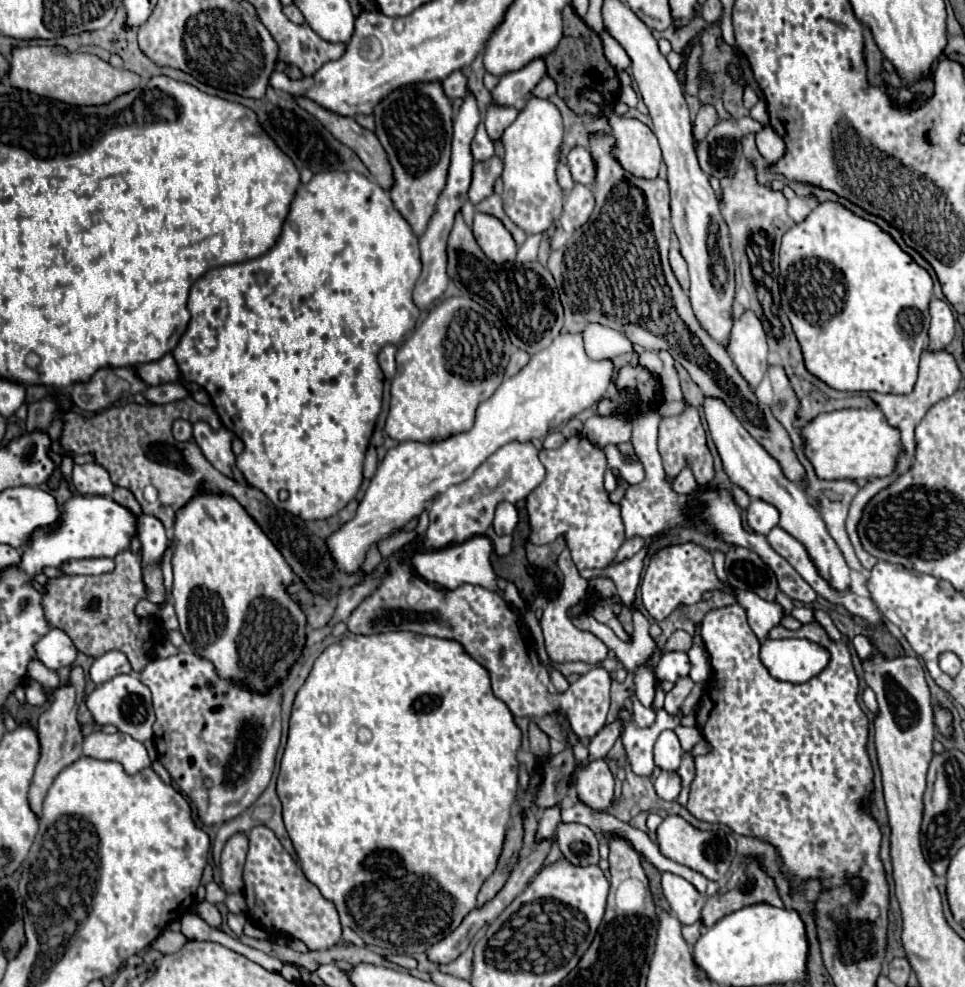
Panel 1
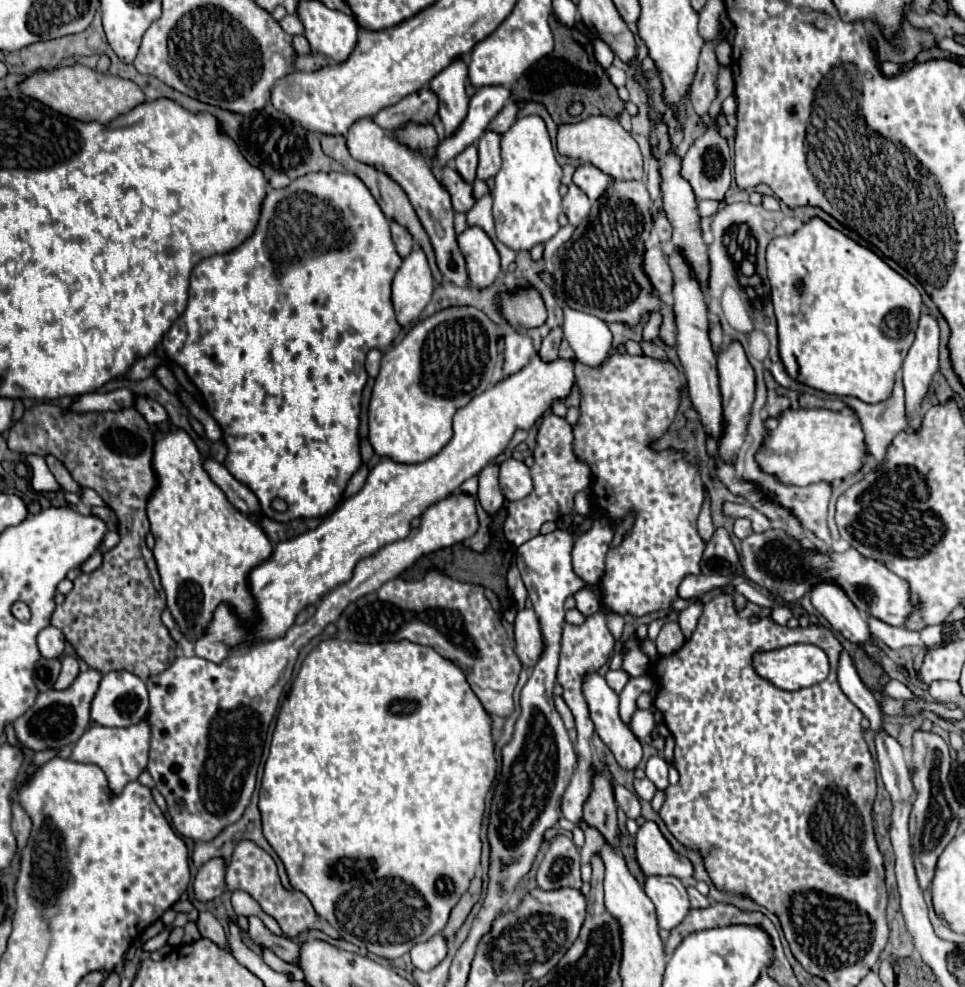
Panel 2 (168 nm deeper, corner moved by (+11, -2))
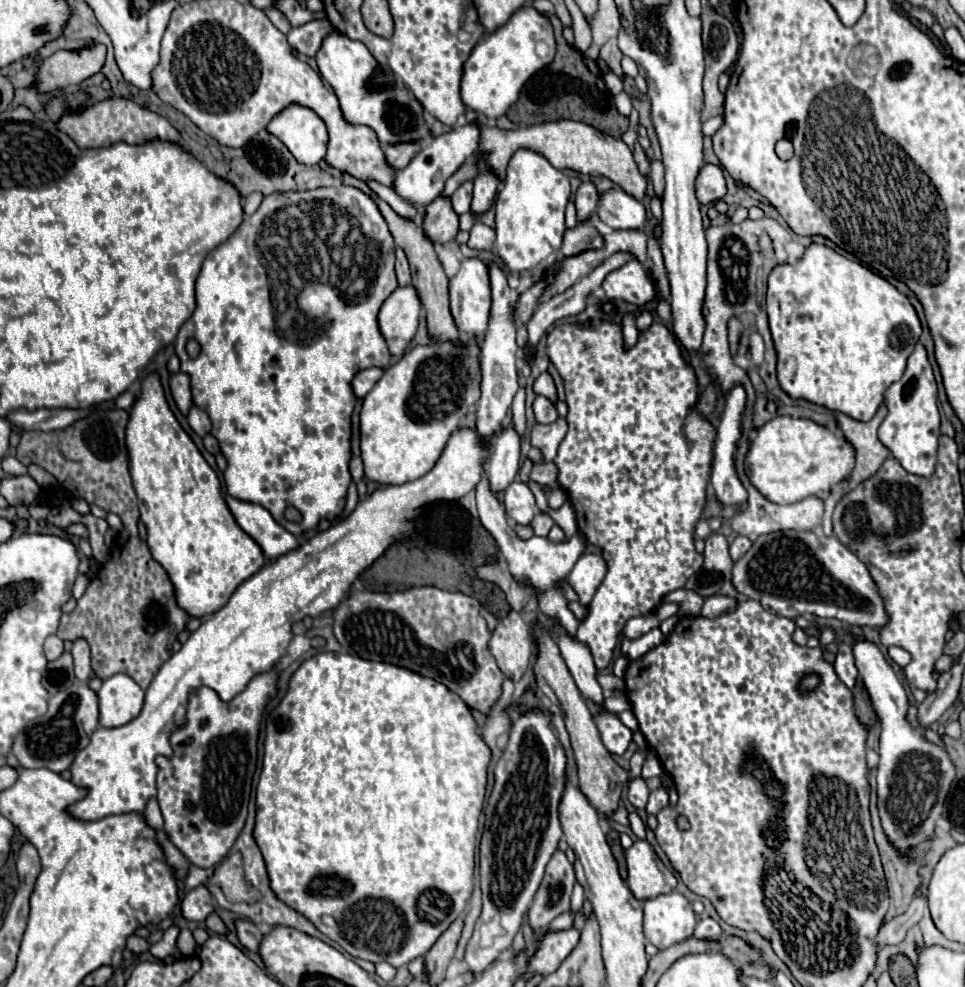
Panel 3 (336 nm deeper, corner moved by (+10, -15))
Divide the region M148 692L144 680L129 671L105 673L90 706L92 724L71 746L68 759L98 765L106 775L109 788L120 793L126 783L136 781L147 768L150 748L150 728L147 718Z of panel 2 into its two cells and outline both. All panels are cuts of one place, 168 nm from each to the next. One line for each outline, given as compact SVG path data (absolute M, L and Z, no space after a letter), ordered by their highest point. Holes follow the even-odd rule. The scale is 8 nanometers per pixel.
M129 671L105 673L95 692L90 706L92 724L102 727L132 727L147 717L149 709L148 692L144 680Z
M147 717L132 727L102 727L90 724L81 738L71 746L71 756L68 759L98 765L106 775L111 791L120 793L126 783L138 780L139 775L147 768L151 737Z

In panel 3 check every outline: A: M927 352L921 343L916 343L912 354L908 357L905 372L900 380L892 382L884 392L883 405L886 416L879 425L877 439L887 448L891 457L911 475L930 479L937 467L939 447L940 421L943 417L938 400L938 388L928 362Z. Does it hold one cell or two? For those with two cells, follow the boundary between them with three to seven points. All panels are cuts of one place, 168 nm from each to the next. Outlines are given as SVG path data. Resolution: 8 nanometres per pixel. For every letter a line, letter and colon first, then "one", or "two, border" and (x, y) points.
A: one

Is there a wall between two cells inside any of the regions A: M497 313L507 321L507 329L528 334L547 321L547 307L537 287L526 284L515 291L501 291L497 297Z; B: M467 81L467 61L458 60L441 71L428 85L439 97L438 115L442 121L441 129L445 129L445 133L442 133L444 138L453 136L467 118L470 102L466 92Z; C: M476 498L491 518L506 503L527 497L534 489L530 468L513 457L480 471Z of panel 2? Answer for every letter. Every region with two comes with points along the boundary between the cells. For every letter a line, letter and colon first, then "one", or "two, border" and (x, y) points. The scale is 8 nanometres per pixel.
A: one
B: one
C: two, border (498, 465), (498, 487), (505, 503)

